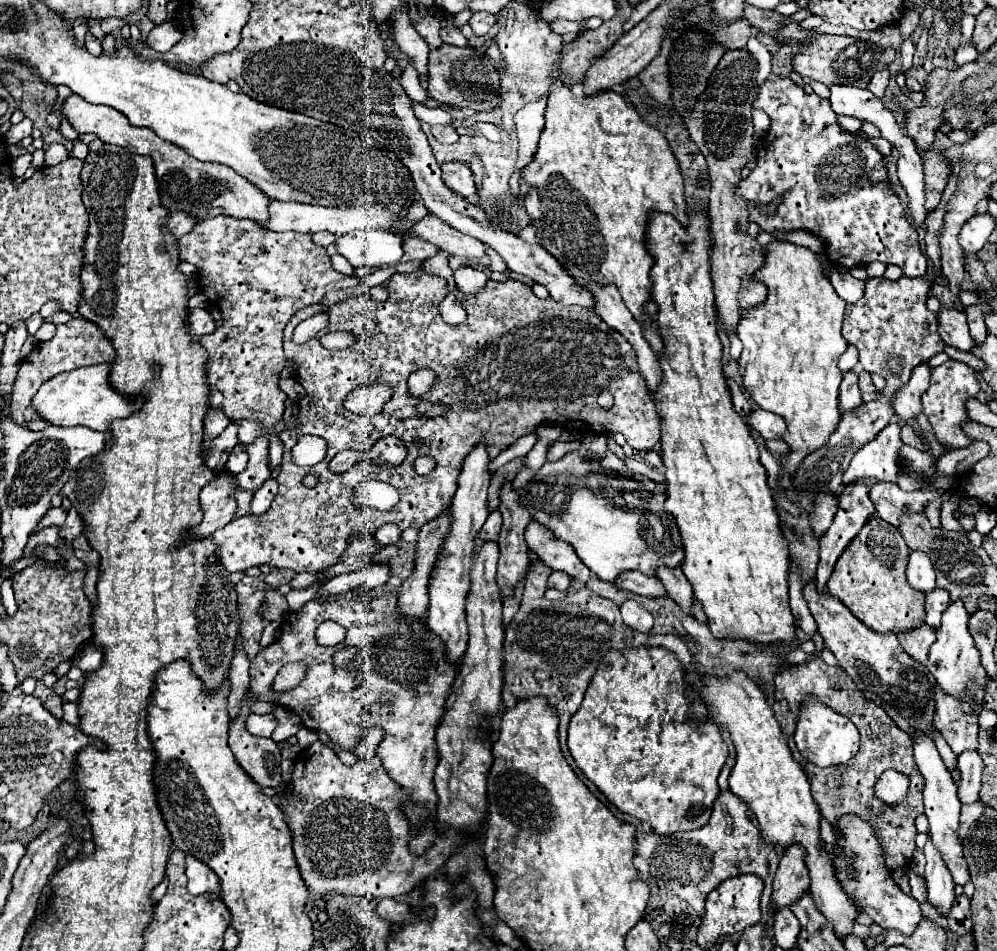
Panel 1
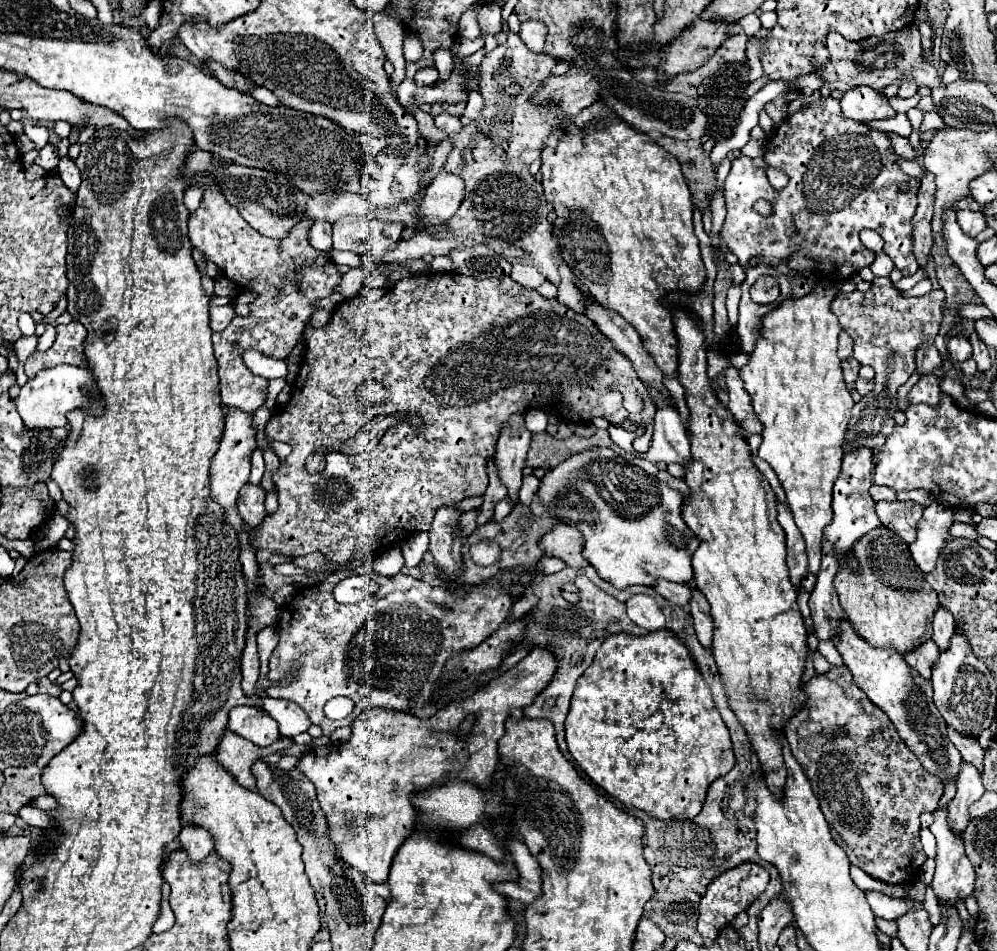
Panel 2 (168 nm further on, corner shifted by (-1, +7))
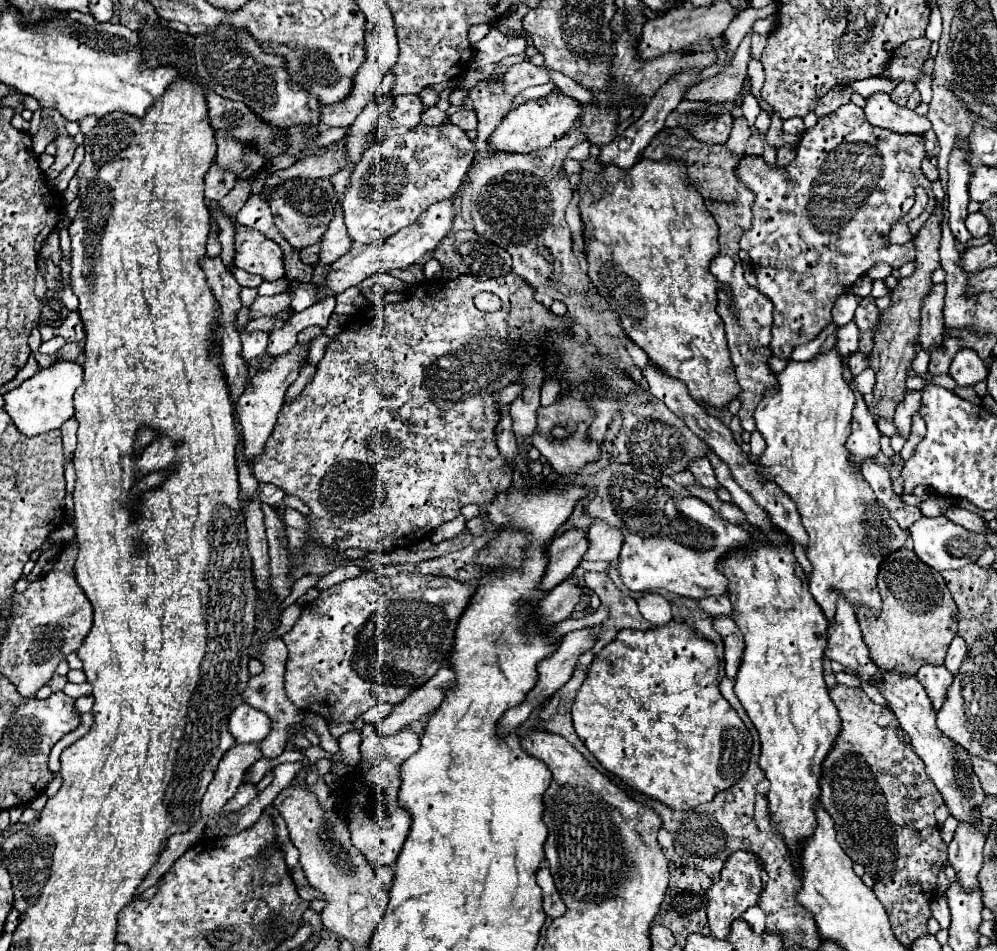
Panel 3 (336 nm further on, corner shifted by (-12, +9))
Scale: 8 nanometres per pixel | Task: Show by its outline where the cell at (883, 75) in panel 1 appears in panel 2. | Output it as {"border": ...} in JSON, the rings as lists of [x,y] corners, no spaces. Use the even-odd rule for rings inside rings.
{"border":[[[883,91],[880,92],[880,94],[888,100],[891,107],[897,113],[904,113],[904,114],[906,114],[911,108],[916,107],[921,98],[918,94],[916,94],[915,96],[912,96],[908,99],[903,99],[903,98],[900,98],[899,96],[888,98],[883,93]]]}

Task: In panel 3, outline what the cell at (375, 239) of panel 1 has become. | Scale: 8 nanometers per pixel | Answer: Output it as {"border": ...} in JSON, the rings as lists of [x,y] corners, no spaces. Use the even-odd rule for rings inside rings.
{"border":[[[450,122],[440,126],[418,124],[402,136],[390,136],[366,148],[342,198],[350,238],[358,244],[384,242],[400,228],[414,224],[428,206],[458,192],[474,156],[476,148],[468,134]]]}

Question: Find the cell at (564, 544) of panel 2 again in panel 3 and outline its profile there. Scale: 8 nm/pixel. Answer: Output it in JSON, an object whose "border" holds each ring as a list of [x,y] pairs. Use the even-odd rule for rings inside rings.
{"border":[[[596,520],[588,528],[588,540],[590,540],[590,548],[584,560],[606,560],[606,562],[618,560],[620,548],[624,544],[624,536],[620,536],[620,530],[600,520]]]}

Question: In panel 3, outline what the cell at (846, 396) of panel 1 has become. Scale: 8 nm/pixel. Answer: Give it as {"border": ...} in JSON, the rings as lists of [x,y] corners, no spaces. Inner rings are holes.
{"border":[[[854,352],[850,358],[848,358],[848,368],[852,370],[854,376],[858,376],[862,370],[866,370],[870,366],[868,362],[868,356],[862,354],[862,352]]]}

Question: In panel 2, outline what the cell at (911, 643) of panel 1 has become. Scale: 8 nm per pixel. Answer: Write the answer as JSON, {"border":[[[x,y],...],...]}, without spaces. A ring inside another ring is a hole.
{"border":[[[929,640],[929,642],[923,642],[921,646],[917,646],[917,650],[909,650],[909,654],[905,654],[905,660],[923,678],[931,678],[931,664],[937,660],[937,656],[939,656],[937,644],[933,640]]]}

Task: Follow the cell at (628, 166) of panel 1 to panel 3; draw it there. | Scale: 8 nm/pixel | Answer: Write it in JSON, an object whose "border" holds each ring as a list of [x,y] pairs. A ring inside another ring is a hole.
{"border":[[[638,160],[630,170],[624,170],[624,180],[612,184],[610,194],[598,202],[580,204],[586,226],[588,278],[610,308],[618,312],[624,332],[646,352],[652,366],[682,380],[696,402],[724,408],[740,396],[740,386],[730,364],[724,324],[716,312],[718,290],[724,290],[724,284],[710,274],[710,262],[718,254],[718,226],[704,210],[698,190],[686,184],[684,172],[686,166],[680,162]]]}

